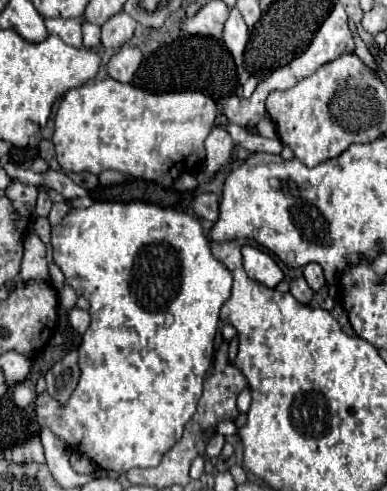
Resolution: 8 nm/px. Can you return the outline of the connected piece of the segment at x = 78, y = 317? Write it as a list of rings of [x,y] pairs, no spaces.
[[[72,308],[68,312],[68,322],[70,326],[76,330],[76,332],[86,332],[86,328],[90,326],[90,314],[86,310],[80,310],[80,308]]]

